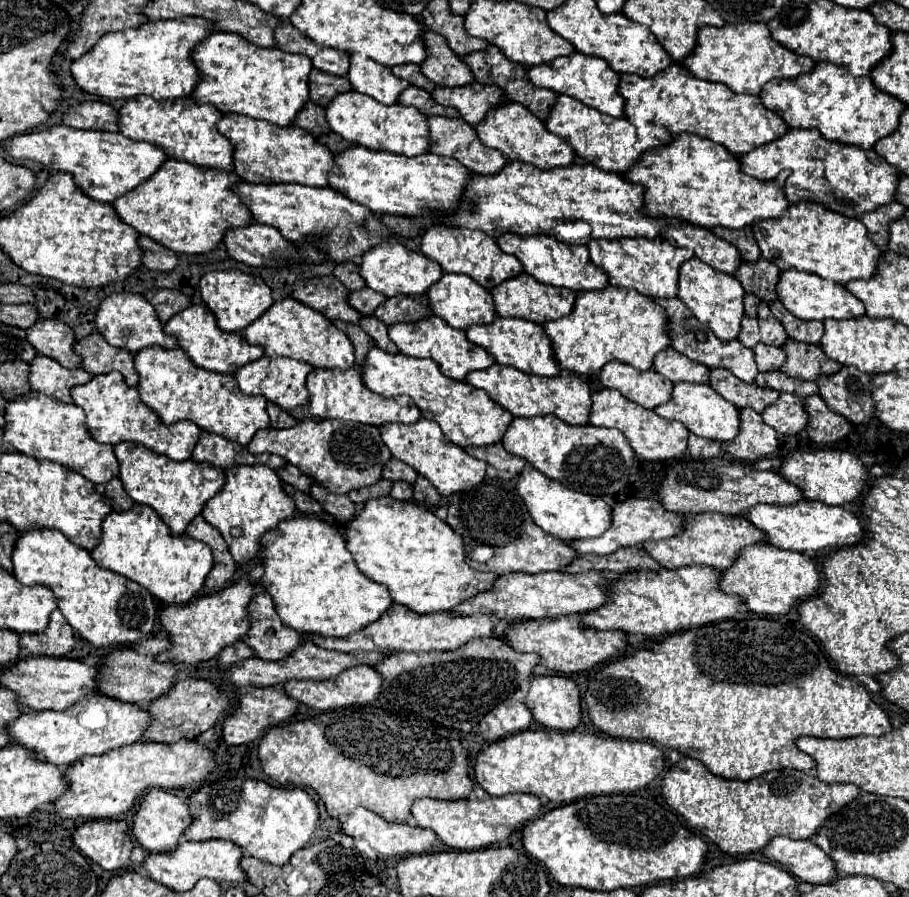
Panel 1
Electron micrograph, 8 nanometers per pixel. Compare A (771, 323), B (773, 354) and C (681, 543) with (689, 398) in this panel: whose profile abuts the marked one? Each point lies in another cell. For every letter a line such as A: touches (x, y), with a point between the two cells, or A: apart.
A: apart
B: apart
C: apart

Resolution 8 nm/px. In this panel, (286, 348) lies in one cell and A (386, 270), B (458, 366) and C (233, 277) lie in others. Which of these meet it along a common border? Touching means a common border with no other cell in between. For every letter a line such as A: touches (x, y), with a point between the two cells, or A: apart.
A: apart
B: apart
C: touches (259, 316)

